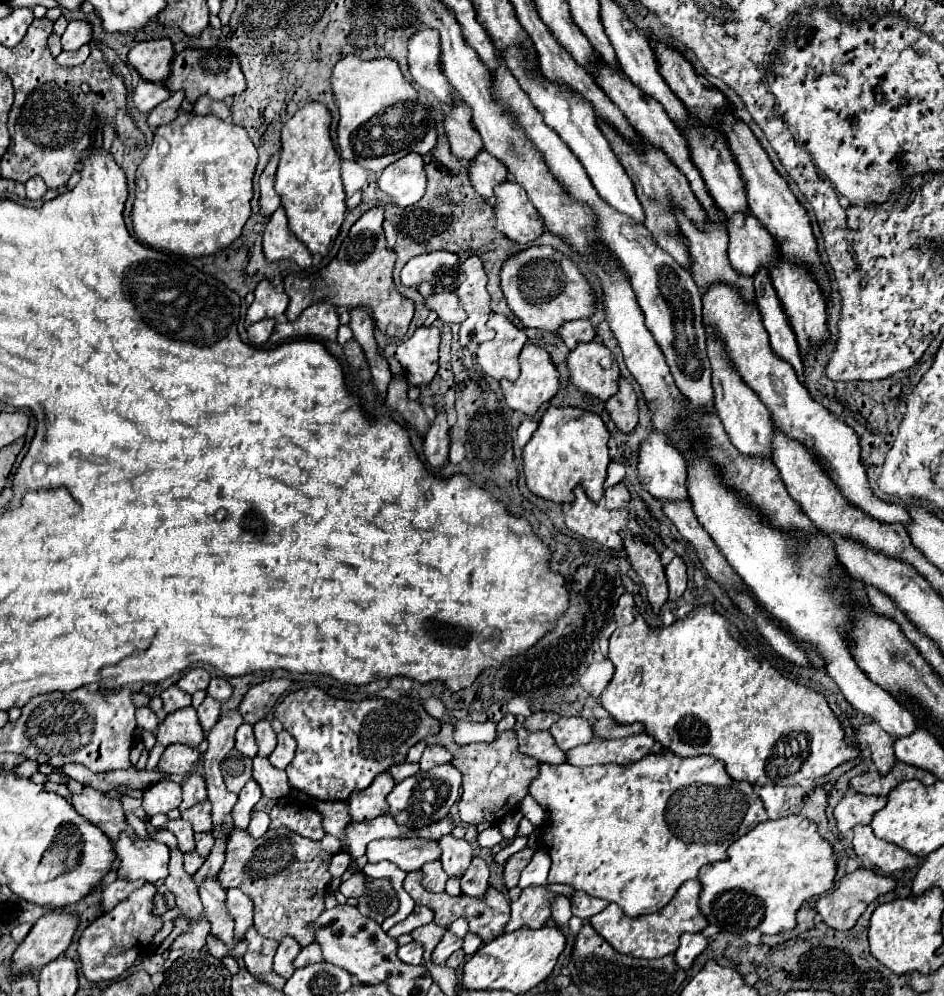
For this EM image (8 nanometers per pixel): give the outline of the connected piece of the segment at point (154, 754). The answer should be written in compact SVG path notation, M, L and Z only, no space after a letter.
M185 707L181 711L175 711L167 715L157 731L157 743L149 753L147 769L153 771L157 767L157 759L163 753L163 749L171 743L182 743L189 747L197 747L205 739L205 733L201 729L201 723L197 719L197 713L193 707Z

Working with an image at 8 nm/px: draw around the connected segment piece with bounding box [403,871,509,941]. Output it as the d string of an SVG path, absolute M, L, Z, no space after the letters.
M421 871L407 873L403 889L415 899L417 905L427 905L427 907L431 907L435 911L435 923L437 925L449 927L455 919L465 917L469 921L469 929L473 933L477 933L483 941L493 941L495 937L503 935L503 927L509 921L509 903L507 903L507 899L505 899L503 893L499 893L497 889L489 889L489 893L487 893L485 899L475 899L475 897L469 897L469 895L451 897L447 893L429 893L429 891L425 891L423 885L421 885L421 879L423 879Z

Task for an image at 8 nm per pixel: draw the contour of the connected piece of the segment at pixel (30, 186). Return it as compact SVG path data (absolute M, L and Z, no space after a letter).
M31 177L25 185L27 185L27 199L31 199L31 201L41 199L45 195L45 191L47 191L47 185L45 185L45 181L41 177Z

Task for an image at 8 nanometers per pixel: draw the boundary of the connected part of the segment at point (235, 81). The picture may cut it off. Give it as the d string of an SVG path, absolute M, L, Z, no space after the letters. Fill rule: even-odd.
M185 49L183 53L179 53L171 65L171 75L165 81L167 89L171 93L183 89L185 97L195 103L201 95L209 95L211 99L225 99L231 95L239 95L241 91L245 91L245 77L239 65L239 59L235 53L231 53L229 49ZM195 57L197 57L197 69L195 69Z

